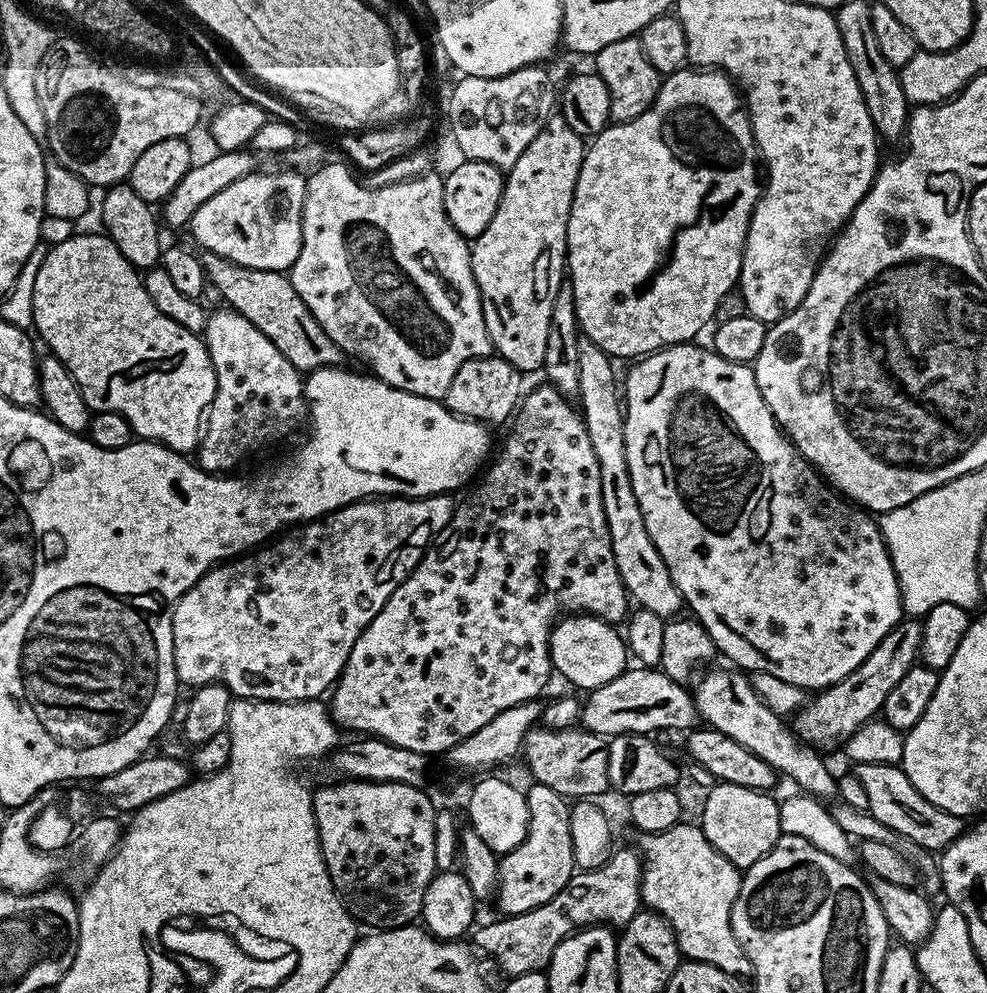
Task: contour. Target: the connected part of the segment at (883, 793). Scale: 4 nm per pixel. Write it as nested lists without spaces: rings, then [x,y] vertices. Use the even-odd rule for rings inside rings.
[[[860,762],[855,765],[854,775],[866,790],[869,814],[878,818],[882,826],[890,826],[898,834],[910,838],[918,846],[936,854],[948,848],[966,831],[965,817],[955,816],[930,802],[906,778],[903,767],[882,762]]]

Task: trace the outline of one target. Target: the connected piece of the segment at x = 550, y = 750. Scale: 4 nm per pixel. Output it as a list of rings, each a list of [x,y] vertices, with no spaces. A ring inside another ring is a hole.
[[[543,726],[528,729],[522,741],[522,757],[532,771],[532,780],[550,786],[559,796],[565,798],[600,798],[609,791],[606,762],[608,761],[608,740],[585,730],[583,727],[554,730]]]

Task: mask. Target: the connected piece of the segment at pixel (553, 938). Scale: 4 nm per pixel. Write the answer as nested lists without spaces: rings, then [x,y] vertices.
[[[617,847],[602,866],[577,871],[569,878],[568,885],[550,898],[550,902],[542,902],[542,906],[517,916],[505,915],[500,918],[504,920],[492,920],[480,929],[477,927],[471,933],[471,943],[486,955],[493,956],[505,977],[547,969],[556,947],[573,932],[589,926],[607,926],[613,930],[625,928],[630,918],[642,910],[641,875],[639,851]]]

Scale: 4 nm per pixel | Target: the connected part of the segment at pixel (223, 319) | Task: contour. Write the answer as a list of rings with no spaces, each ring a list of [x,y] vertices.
[[[221,306],[209,315],[204,324],[202,339],[216,375],[216,397],[208,405],[206,423],[198,445],[198,463],[205,472],[224,474],[235,464],[240,464],[251,452],[256,452],[267,440],[276,440],[279,436],[288,436],[306,416],[304,398],[304,380],[302,373],[283,356],[274,342],[243,316],[228,306]]]

